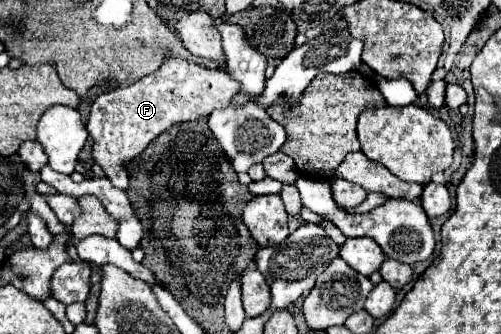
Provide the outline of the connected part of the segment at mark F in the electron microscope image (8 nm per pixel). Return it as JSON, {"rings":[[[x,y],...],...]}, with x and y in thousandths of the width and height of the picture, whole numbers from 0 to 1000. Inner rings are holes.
{"rings":[[[329,171],[329,189],[309,219],[257,260],[222,260],[186,302],[174,362],[174,392],[190,422],[186,476],[206,500],[234,566],[253,566],[257,524],[246,488],[285,458],[289,440],[341,374],[389,362],[421,344],[429,326],[453,320],[477,266],[453,213],[413,207],[357,171]]]}

